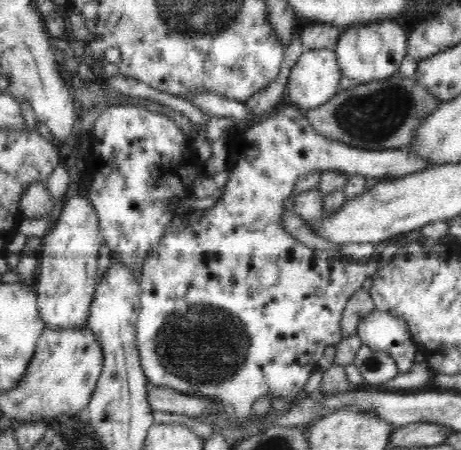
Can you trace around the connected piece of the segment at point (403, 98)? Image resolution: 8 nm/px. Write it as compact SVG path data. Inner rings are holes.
M395 73L388 79L343 89L322 106L305 110L304 116L317 133L330 140L363 150L394 150L410 147L423 119L441 103L419 84L419 79L401 79Z

